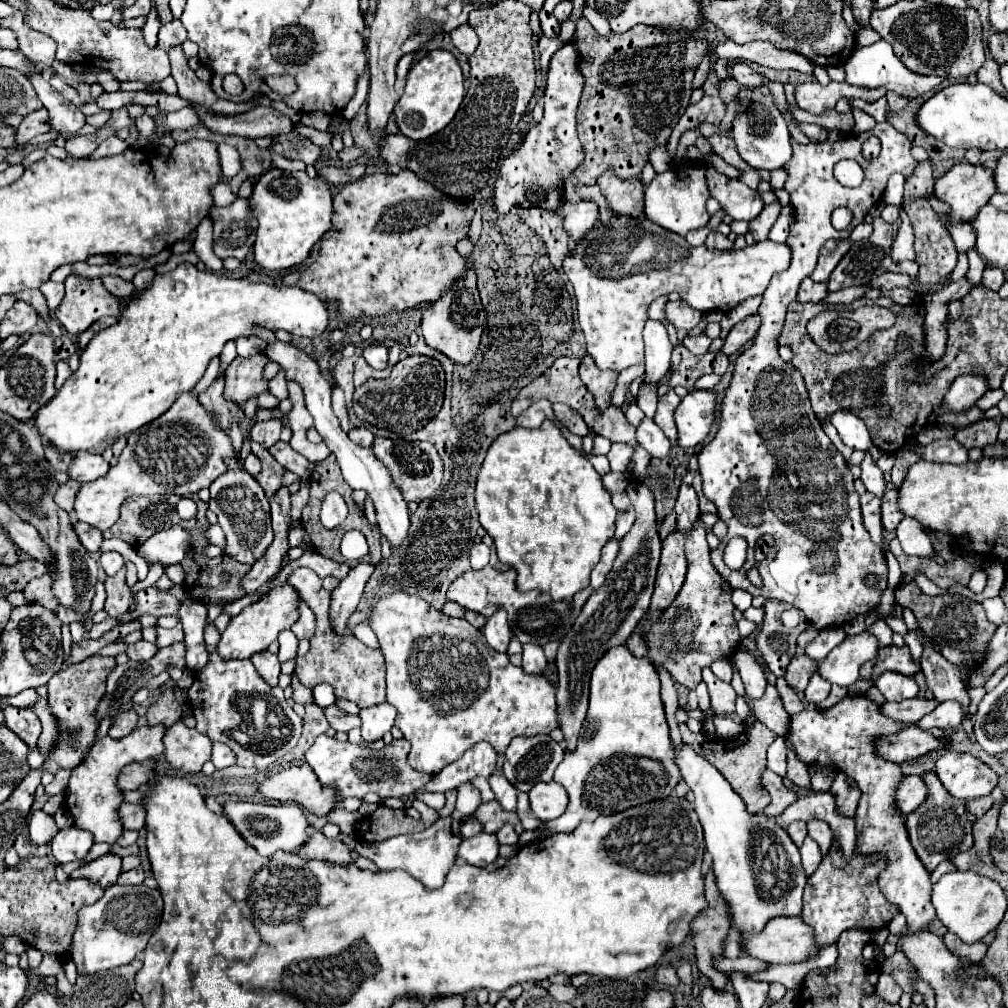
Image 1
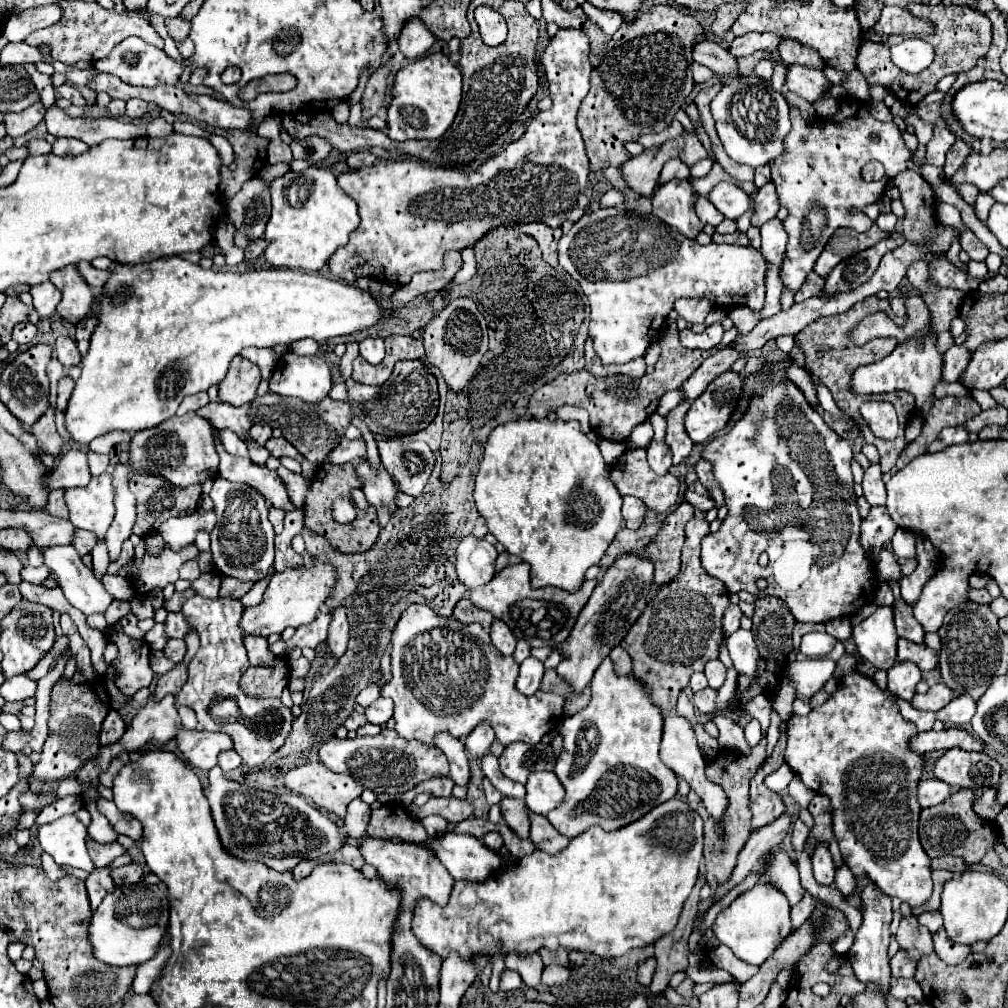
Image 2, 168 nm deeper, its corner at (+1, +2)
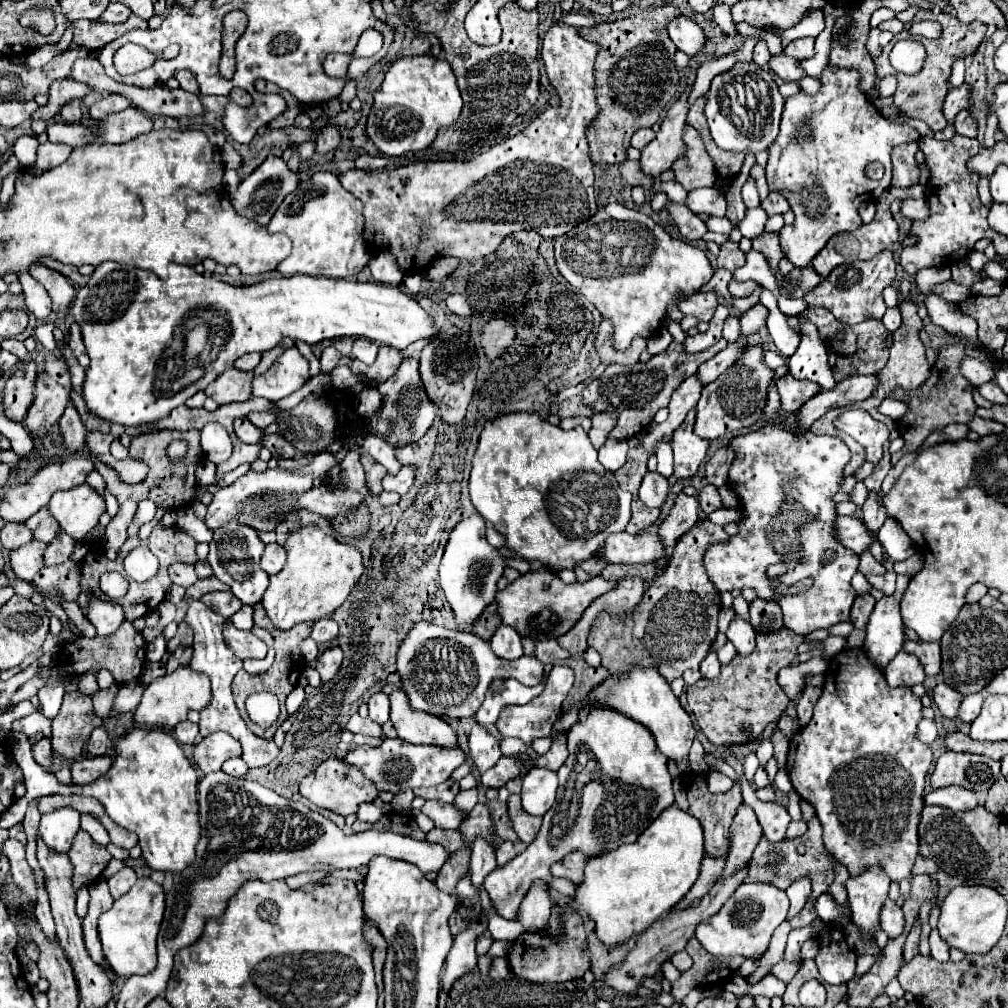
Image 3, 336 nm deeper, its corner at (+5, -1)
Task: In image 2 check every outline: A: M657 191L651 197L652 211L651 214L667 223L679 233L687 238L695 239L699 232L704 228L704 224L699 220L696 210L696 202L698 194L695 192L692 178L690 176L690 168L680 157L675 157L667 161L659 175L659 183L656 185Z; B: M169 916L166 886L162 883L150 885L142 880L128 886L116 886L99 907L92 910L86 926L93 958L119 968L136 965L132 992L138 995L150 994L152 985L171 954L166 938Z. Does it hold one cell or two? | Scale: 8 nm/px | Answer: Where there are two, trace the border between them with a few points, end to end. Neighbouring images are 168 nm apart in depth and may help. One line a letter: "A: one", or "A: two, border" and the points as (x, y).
A: two, border (689, 175), (687, 178), (673, 178), (659, 183)
B: two, border (166, 938), (160, 943), (150, 958), (137, 966)

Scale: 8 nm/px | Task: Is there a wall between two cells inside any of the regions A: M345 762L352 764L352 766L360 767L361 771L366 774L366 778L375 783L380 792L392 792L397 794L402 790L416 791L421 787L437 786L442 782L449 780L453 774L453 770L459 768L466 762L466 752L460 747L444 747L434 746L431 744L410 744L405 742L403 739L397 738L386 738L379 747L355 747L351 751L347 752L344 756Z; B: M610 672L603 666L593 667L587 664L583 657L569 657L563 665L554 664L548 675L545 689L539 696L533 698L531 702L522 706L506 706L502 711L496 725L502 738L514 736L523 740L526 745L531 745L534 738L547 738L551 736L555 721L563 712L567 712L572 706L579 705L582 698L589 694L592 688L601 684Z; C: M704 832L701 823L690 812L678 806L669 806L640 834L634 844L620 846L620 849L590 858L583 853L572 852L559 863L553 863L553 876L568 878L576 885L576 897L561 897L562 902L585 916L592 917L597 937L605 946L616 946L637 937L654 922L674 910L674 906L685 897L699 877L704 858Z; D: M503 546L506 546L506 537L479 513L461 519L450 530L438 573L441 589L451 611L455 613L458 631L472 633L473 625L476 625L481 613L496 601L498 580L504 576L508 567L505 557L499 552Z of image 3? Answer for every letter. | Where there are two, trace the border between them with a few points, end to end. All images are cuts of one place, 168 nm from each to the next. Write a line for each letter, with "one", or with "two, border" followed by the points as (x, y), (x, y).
A: one
B: two, border (563, 665), (567, 665), (572, 670), (574, 676), (571, 688), (561, 704), (563, 711)
C: two, border (588, 859), (583, 866), (583, 879), (576, 886)
D: two, border (487, 523), (485, 525), (486, 539), (498, 549)

